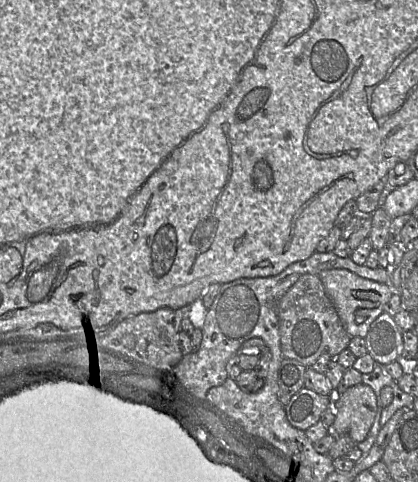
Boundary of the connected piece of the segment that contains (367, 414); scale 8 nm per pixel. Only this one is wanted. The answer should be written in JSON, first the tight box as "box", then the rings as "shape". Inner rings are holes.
{"box":[330,384,377,443],"shape":[[[358,384],[344,390],[342,393],[334,393],[332,398],[332,408],[335,411],[335,420],[330,431],[336,436],[347,435],[356,443],[362,442],[368,436],[377,413],[377,398],[373,389],[365,384]]]}

